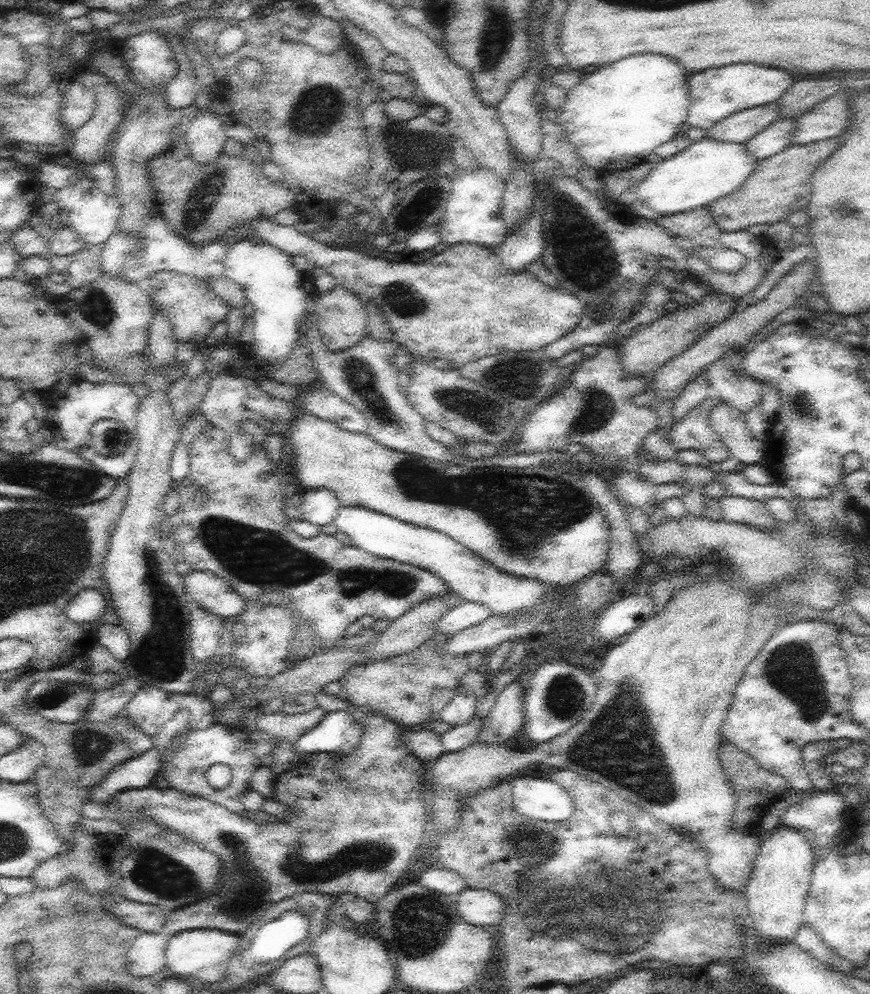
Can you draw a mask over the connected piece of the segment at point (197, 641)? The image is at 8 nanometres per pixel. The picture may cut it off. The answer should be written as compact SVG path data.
M192 606L190 646L193 656L204 663L214 656L225 618L217 614L208 614L201 606Z

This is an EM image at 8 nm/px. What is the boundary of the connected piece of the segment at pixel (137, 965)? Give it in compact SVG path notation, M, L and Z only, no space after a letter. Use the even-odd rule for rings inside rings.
M160 930L142 933L131 941L127 969L134 978L153 977L167 966L166 954L170 938Z

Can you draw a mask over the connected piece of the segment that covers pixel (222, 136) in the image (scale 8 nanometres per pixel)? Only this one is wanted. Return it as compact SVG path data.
M211 108L198 109L185 135L191 157L199 164L218 160L228 137L224 123Z

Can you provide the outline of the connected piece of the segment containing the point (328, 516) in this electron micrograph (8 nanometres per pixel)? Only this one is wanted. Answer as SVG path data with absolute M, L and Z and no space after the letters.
M326 488L300 490L301 504L299 505L302 519L318 526L334 522L338 512L343 508L338 495Z

